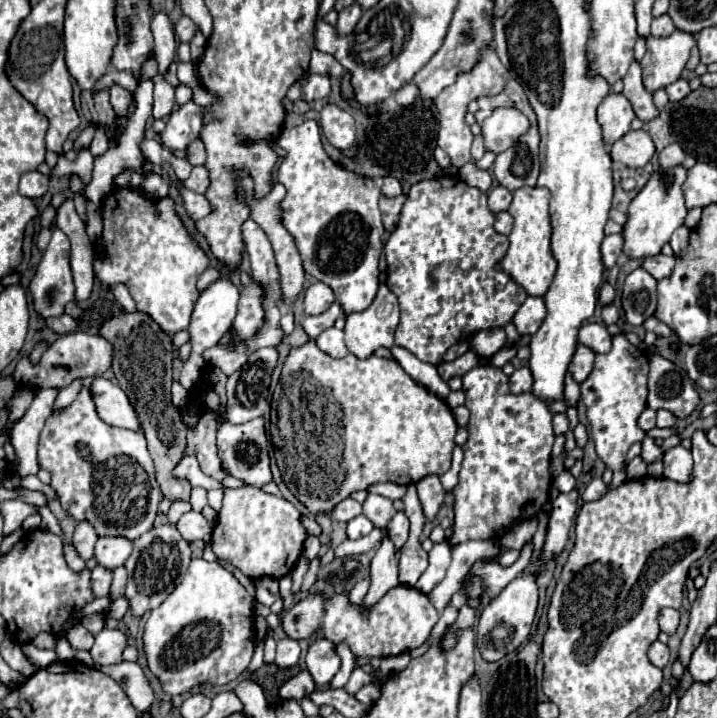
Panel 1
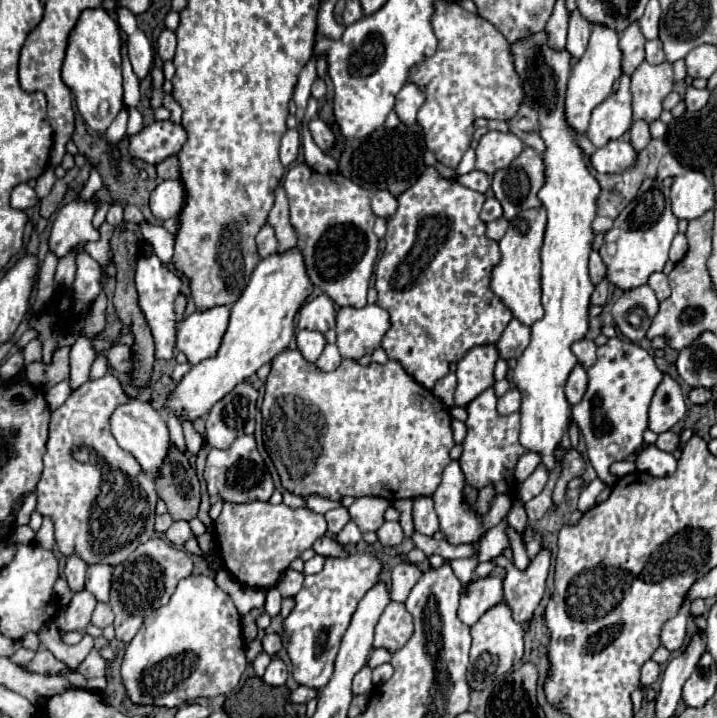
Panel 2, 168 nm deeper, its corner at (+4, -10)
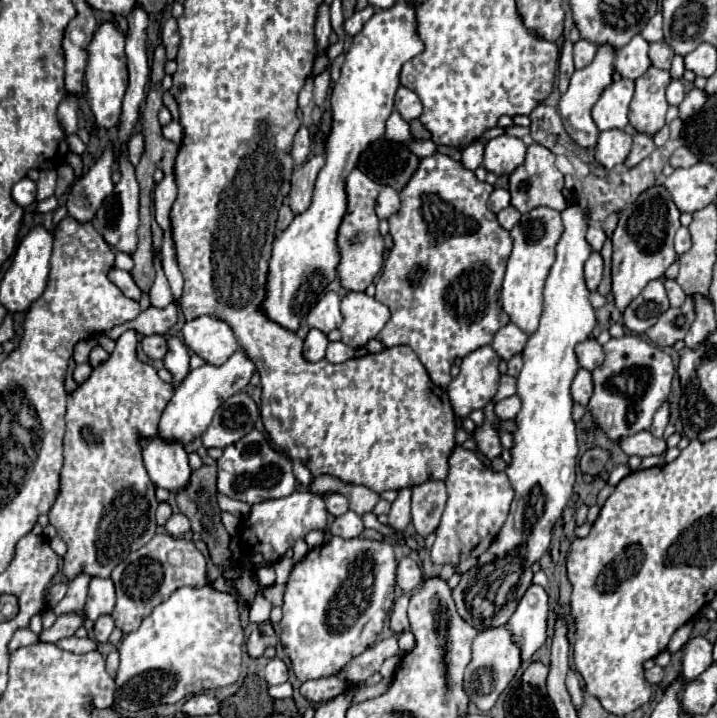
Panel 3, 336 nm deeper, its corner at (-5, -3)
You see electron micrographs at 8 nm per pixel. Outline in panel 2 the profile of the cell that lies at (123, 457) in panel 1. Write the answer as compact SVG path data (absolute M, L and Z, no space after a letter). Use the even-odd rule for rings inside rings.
M105 374L99 380L87 380L79 386L63 406L51 414L49 422L49 442L45 452L45 470L37 486L37 512L49 516L55 526L55 540L61 554L67 558L77 554L85 564L121 564L139 544L153 538L155 522L155 482L141 472L141 466L119 448L111 434L109 416L117 406L129 402L131 398L121 388L119 378Z

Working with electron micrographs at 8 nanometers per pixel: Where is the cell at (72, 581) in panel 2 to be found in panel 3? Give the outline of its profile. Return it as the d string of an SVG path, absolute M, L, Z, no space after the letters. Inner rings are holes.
M78 573L74 579L70 579L66 595L62 597L62 601L58 605L54 605L52 611L56 615L82 611L84 603L86 603L86 597L88 597L88 583L90 583L90 575L88 573Z

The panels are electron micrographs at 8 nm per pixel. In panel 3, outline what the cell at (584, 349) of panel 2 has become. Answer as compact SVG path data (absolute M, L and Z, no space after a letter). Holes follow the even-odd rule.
M586 339L576 345L576 357L578 357L580 367L592 371L604 361L604 351L596 339Z

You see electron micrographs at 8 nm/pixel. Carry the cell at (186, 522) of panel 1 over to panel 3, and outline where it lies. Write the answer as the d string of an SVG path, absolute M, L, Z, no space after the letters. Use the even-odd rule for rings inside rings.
M182 513L172 515L172 517L168 519L168 523L164 525L164 529L166 529L170 535L174 535L174 537L182 537L184 533L190 531L190 519L188 519L186 515L182 515Z

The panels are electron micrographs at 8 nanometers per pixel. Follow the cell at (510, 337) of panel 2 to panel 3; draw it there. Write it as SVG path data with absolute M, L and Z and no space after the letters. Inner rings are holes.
M508 323L504 325L492 341L492 349L502 357L502 359L512 359L514 355L522 353L524 345L528 341L528 333L522 333L522 329L518 329L518 325Z

